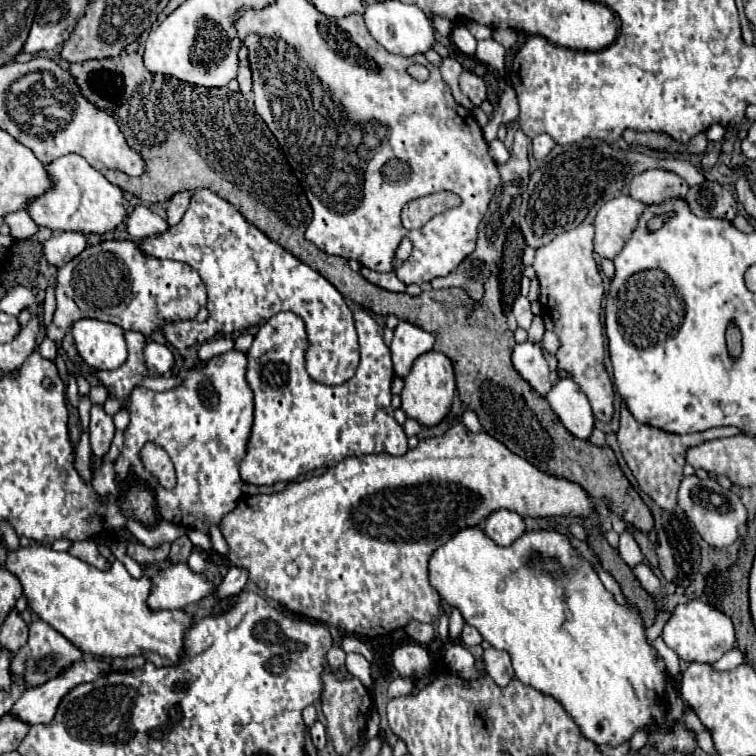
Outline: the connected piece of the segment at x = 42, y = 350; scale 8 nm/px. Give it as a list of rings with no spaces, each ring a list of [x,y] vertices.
[[[45,336],[43,342],[39,344],[37,352],[39,352],[43,358],[47,358],[47,360],[55,360],[55,358],[59,356],[59,348],[55,346],[53,340],[47,340],[47,336]]]

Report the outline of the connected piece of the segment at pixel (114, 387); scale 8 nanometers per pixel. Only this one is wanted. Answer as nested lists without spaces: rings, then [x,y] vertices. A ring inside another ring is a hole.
[[[127,330],[125,332],[125,342],[127,342],[127,348],[129,348],[129,356],[127,356],[125,364],[115,368],[115,370],[109,370],[109,372],[97,372],[99,380],[105,386],[109,386],[113,396],[119,396],[119,398],[127,398],[131,394],[131,390],[147,374],[145,358],[143,358],[145,336],[141,332]]]

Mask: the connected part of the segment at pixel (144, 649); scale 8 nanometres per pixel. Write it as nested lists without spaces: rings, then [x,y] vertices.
[[[29,546],[19,550],[9,550],[5,568],[11,570],[29,600],[29,608],[47,624],[51,624],[59,634],[63,634],[71,644],[75,644],[83,654],[103,656],[103,658],[129,658],[143,656],[157,668],[179,664],[183,648],[183,636],[193,624],[193,614],[185,610],[151,610],[147,606],[147,596],[151,594],[153,582],[149,576],[133,578],[121,562],[113,562],[109,570],[97,570],[95,566],[71,556],[69,552],[55,552],[51,546]]]

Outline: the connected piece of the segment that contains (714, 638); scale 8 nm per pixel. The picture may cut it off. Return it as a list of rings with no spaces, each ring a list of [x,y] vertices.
[[[689,600],[687,604],[679,604],[669,622],[663,628],[665,644],[679,654],[679,658],[687,662],[717,662],[725,652],[735,646],[735,628],[731,618],[703,600]]]

